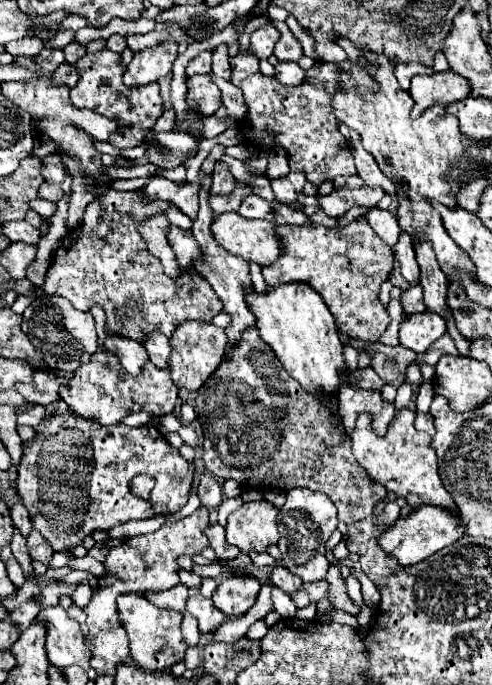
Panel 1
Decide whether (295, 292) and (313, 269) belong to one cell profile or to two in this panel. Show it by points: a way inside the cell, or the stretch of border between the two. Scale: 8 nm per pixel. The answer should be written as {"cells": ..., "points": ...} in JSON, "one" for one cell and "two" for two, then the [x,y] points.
{"cells":"two","points":[[269,286],[277,287],[277,285],[292,282],[310,283],[310,286],[313,286],[314,290],[321,294],[325,305],[335,318],[337,328]]}

